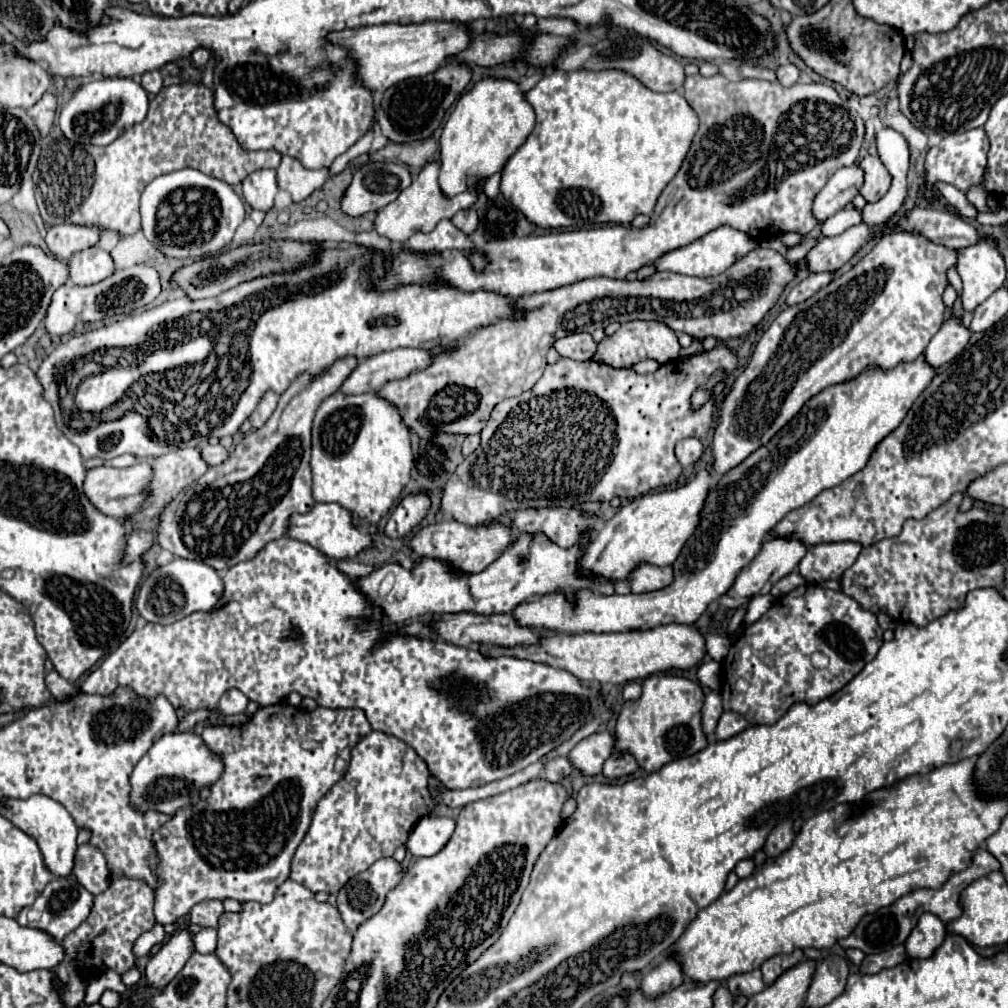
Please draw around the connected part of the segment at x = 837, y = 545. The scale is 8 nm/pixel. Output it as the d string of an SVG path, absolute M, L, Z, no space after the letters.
M824 542L810 546L798 572L808 584L838 580L856 562L862 546L858 542Z

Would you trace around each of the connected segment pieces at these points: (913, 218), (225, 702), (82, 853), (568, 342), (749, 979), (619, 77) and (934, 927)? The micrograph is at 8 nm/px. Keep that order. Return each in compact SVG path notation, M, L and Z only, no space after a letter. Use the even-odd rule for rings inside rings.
M916 206L896 226L884 228L882 232L886 234L890 230L906 230L906 232L918 230L922 236L928 236L928 240L944 244L948 248L956 248L956 250L974 246L980 240L984 240L980 230L968 220L952 216L932 206Z
M228 690L222 698L220 698L220 712L224 716L234 716L234 714L242 714L248 706L248 698L240 692L240 690Z
M92 844L78 846L72 874L90 894L100 894L110 884L110 870L108 870L106 856L100 848Z
M588 332L582 334L568 334L560 340L556 340L554 348L558 350L560 356L572 358L572 360L592 360L596 352L596 342Z
M752 970L752 972L744 972L744 974L734 974L726 980L728 984L728 990L738 996L738 994L744 994L744 996L754 996L758 992L762 992L766 986L762 982L762 972L760 970Z
M556 68L542 76L524 98L538 112L538 122L524 146L504 166L500 192L540 228L594 228L600 222L630 224L638 214L650 216L660 192L680 170L698 130L698 116L680 92L652 92L624 70L564 72Z
M924 914L918 920L918 926L906 940L906 952L910 958L930 958L946 940L946 924L932 914Z

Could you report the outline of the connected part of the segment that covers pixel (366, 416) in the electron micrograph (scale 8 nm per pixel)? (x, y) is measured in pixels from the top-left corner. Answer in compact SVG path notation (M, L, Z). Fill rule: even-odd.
M336 392L318 408L312 426L312 496L316 502L336 502L348 508L360 524L376 528L378 520L390 512L402 488L410 480L412 470L412 446L410 428L404 424L398 408L376 392L368 394L344 394Z

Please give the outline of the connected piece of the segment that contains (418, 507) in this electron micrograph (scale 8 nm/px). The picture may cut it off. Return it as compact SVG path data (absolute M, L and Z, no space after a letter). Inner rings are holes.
M428 492L404 496L402 502L390 514L388 524L384 528L384 534L390 538L400 538L400 536L408 534L412 528L416 528L426 518L428 510L430 510Z

